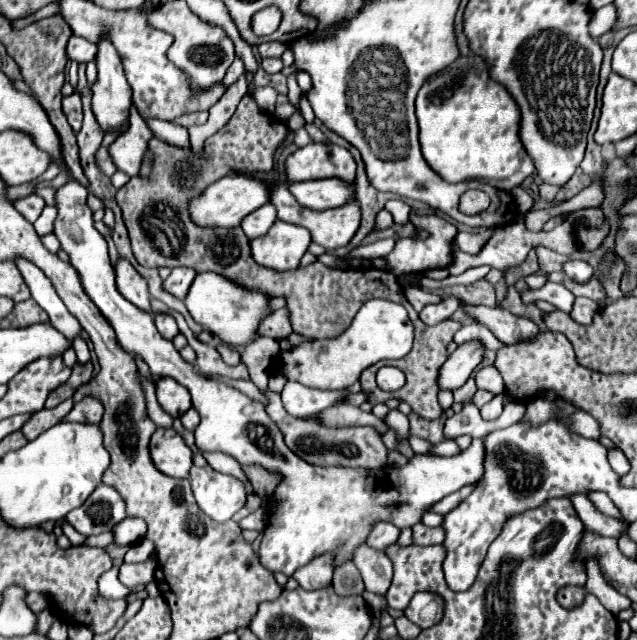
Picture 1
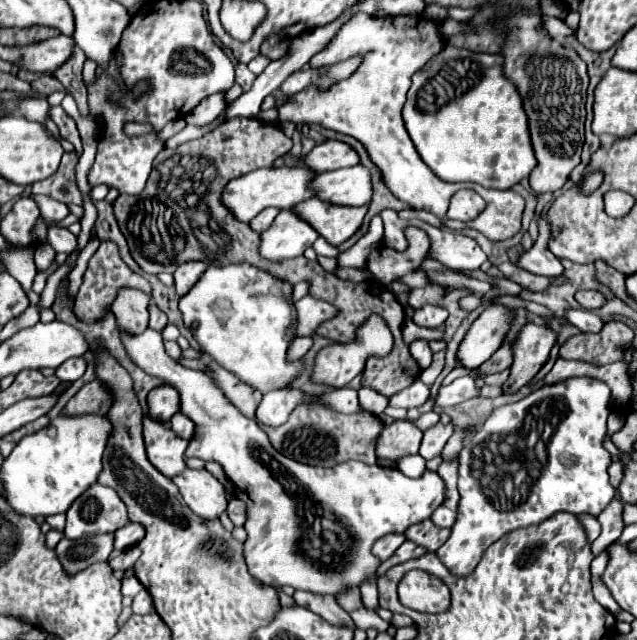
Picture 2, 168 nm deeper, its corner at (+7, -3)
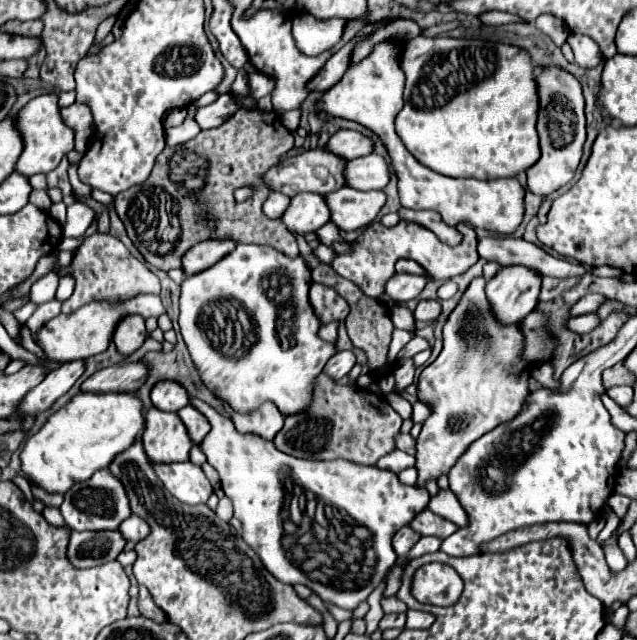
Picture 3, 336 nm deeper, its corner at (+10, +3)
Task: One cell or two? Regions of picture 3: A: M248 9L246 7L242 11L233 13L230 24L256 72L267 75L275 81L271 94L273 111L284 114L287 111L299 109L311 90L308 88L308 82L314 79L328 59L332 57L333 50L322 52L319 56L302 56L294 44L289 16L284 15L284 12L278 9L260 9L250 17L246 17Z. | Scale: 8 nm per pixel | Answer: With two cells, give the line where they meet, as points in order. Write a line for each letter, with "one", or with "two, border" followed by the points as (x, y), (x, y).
A: one

